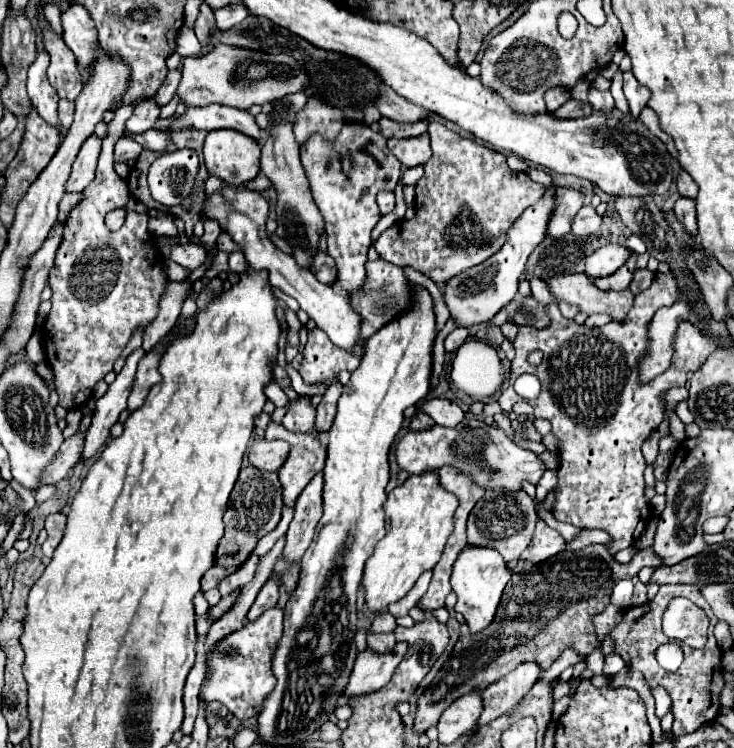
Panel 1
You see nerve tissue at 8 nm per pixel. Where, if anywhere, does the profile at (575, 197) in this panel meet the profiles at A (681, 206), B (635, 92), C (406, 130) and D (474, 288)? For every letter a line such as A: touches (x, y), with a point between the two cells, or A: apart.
A: apart
B: apart
C: apart
D: touches (552, 212)

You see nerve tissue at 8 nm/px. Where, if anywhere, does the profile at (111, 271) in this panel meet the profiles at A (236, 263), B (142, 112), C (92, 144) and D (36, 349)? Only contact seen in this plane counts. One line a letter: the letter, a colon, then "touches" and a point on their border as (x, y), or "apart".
A: apart
B: touches (131, 115)
C: touches (96, 165)
D: touches (43, 345)

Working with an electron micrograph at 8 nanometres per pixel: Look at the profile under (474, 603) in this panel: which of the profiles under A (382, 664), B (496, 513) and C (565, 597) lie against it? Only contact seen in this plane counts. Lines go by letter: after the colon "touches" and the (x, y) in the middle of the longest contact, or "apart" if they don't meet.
A: apart
B: touches (490, 548)
C: touches (495, 611)

